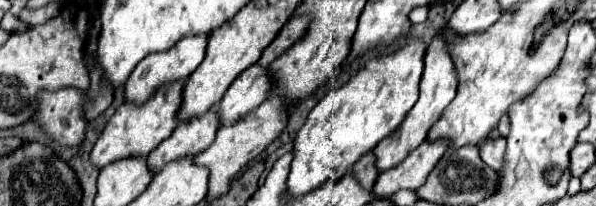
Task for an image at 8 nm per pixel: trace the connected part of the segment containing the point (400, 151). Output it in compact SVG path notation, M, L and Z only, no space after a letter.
M436 31L434 39L432 39L432 43L428 45L428 51L426 51L424 75L422 75L422 81L420 81L420 97L418 97L416 105L408 111L406 119L396 129L396 133L386 137L386 141L382 141L382 145L376 145L376 149L374 149L378 171L388 171L388 169L396 167L400 161L404 161L408 157L408 153L412 149L416 149L426 139L426 133L430 131L430 127L438 121L444 107L454 99L456 89L458 89L458 77L456 77L456 71L454 71L454 61L452 61L450 47L440 37L440 31Z

